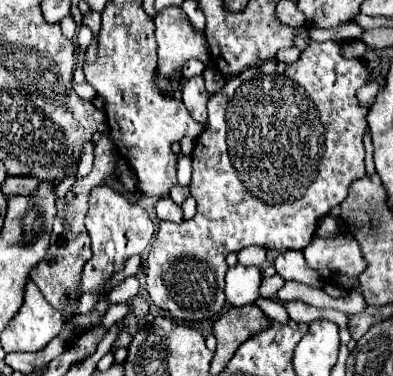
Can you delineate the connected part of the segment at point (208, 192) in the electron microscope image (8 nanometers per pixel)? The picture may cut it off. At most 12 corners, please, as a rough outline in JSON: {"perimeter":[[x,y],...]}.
{"perimeter":[[336,41],[226,81],[150,299],[224,309],[226,253],[304,249],[364,171]]}

